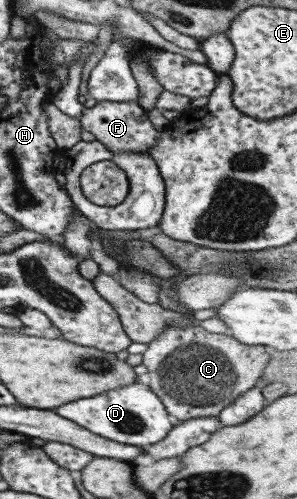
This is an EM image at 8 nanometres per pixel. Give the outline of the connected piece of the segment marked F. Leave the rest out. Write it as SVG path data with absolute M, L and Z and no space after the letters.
M99 101L93 107L82 109L79 119L83 131L91 133L112 153L146 153L158 141L160 132L147 120L147 111L137 101Z

